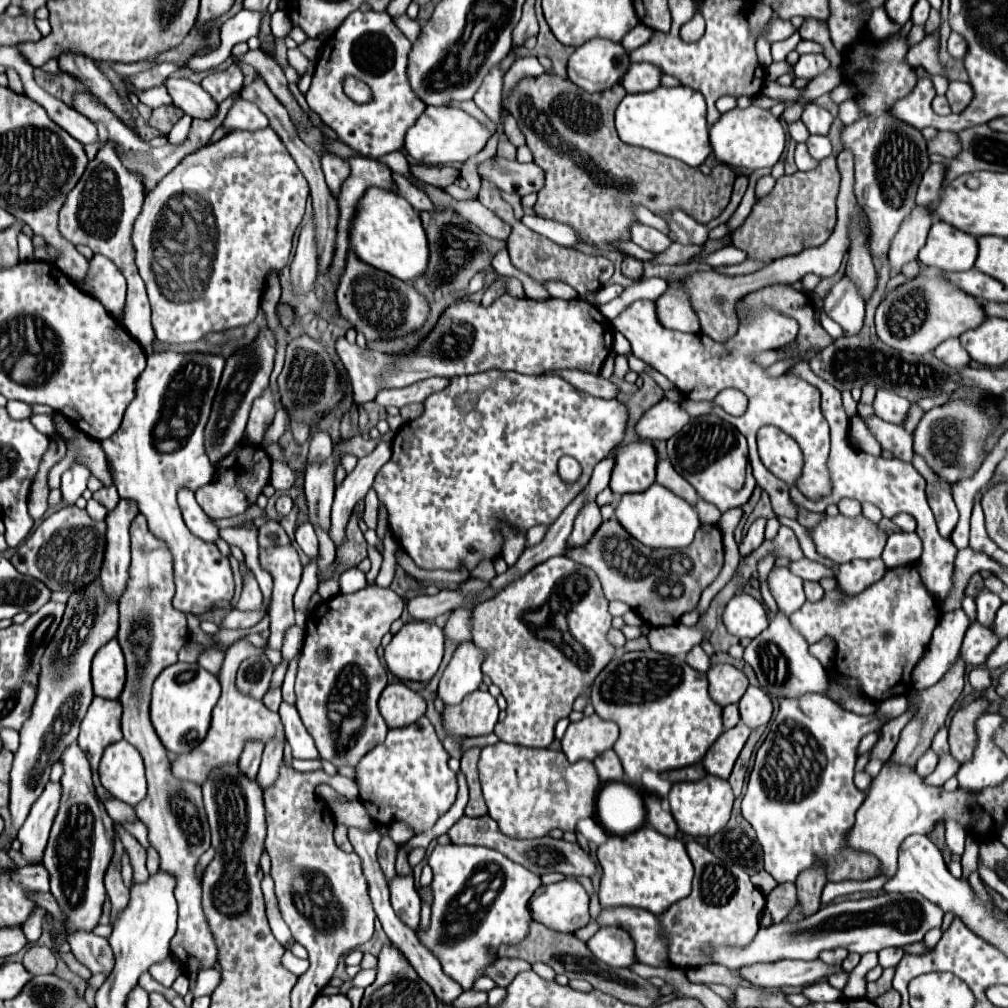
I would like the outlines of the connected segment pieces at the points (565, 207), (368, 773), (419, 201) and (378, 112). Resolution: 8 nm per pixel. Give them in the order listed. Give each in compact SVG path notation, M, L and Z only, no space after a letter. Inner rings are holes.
M543 73L523 79L507 101L535 163L545 167L545 187L537 193L535 213L573 227L585 245L599 251L617 251L617 241L631 239L635 207L645 205L661 217L681 209L697 221L711 221L727 207L735 183L729 165L719 163L711 175L703 175L671 157L621 143L615 131L615 109L625 95L621 83L601 93L587 93L569 79ZM589 167L595 167L595 181Z
M421 717L401 729L389 729L387 739L369 751L355 767L359 799L377 825L405 821L415 829L415 833L423 833L431 829L455 803L457 779L447 761L449 755L427 717Z
M399 177L397 187L399 187L399 195L403 195L417 211L435 211L435 205L429 201L429 197L421 189L413 187L405 177Z
M353 11L339 29L323 41L323 51L305 99L323 123L337 133L339 141L347 143L359 155L381 157L401 149L405 131L425 111L425 103L415 97L407 83L409 51L411 41L395 27L389 13L379 11Z

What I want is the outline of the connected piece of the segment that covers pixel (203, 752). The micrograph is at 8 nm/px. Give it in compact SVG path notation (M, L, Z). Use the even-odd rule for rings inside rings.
M245 639L235 641L231 647L227 647L225 651L225 661L219 673L219 683L221 683L221 697L219 703L213 709L213 721L211 721L211 729L205 737L205 741L195 747L191 753L183 753L177 757L177 761L173 763L173 775L185 781L193 781L193 783L203 783L209 775L209 771L221 763L233 763L239 759L241 751L243 751L243 743L247 739L261 739L263 743L271 737L283 739L285 741L285 733L283 733L283 725L279 719L279 713L273 713L265 707L263 701L253 701L249 695L243 695L237 687L235 687L235 673L237 667L243 659L247 659L249 655L263 655L263 649L257 649L255 645L251 645Z

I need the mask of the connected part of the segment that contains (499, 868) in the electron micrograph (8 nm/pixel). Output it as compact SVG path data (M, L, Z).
M455 843L437 845L429 855L429 867L433 869L431 923L427 929L417 927L417 935L439 959L445 975L467 991L497 961L501 945L517 945L527 937L529 899L541 879L495 849Z

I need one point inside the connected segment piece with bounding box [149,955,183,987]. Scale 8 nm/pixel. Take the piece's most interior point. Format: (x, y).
(166, 972)

